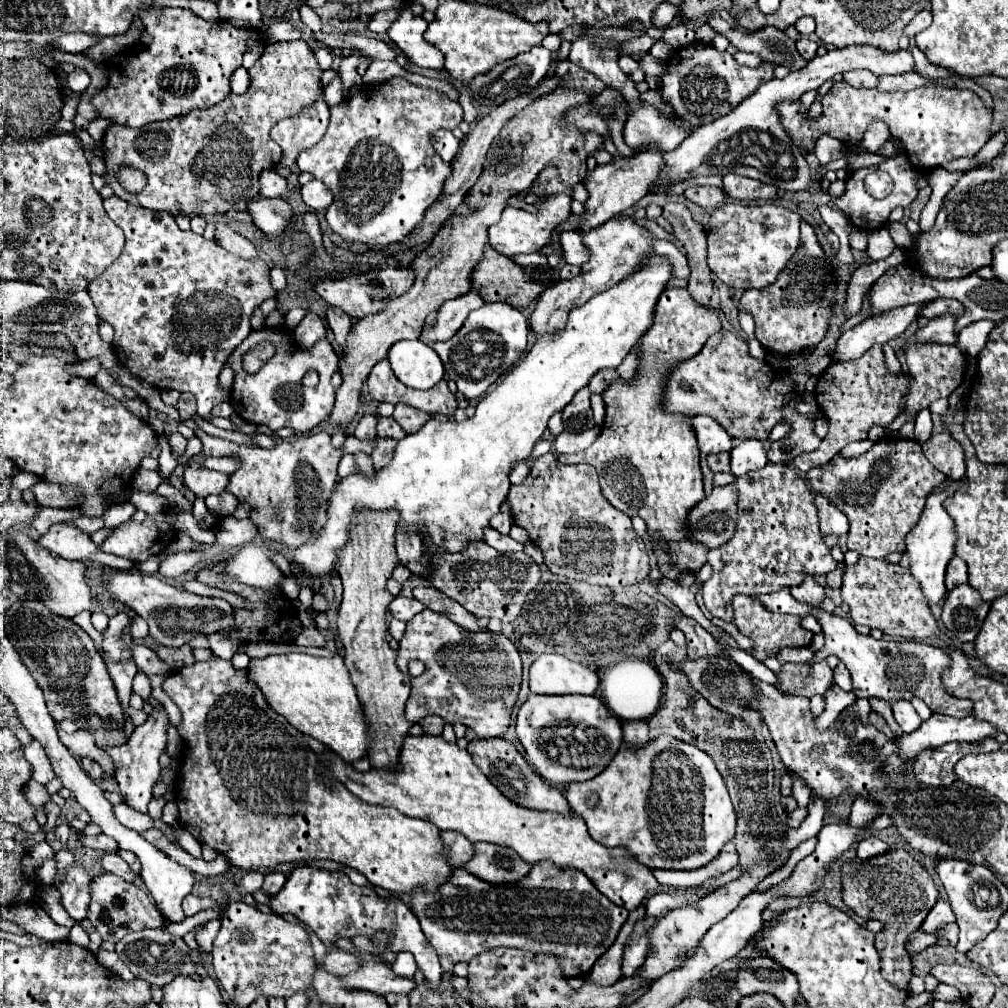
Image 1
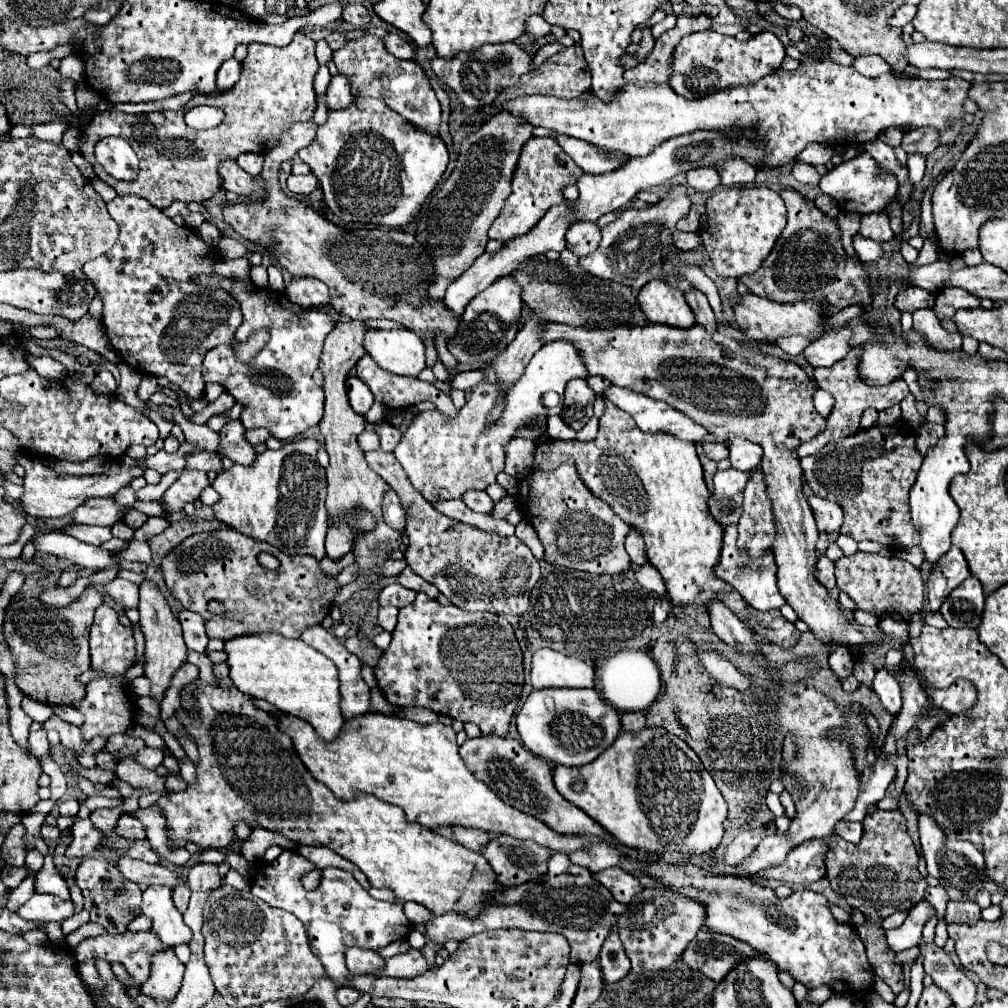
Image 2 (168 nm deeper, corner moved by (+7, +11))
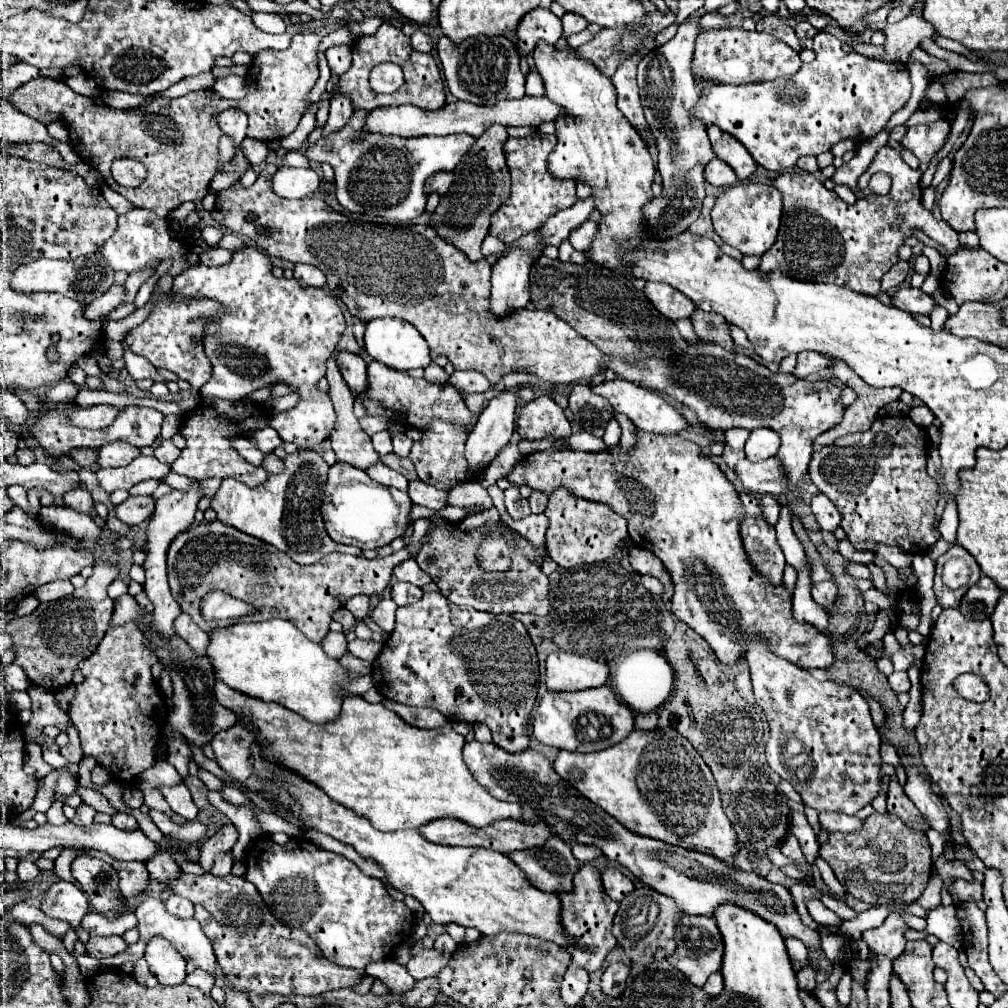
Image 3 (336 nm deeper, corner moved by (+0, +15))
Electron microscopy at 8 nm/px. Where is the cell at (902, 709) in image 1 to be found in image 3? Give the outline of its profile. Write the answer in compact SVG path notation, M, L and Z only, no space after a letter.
M892 672L888 676L888 682L890 682L890 686L892 686L892 690L896 694L910 690L910 680L908 680L908 674L906 672Z

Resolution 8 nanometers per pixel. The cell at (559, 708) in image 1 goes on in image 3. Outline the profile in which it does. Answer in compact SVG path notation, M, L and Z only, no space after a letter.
M608 686L580 692L546 692L536 708L534 738L542 744L570 752L598 752L622 742L634 730L634 714L616 700Z

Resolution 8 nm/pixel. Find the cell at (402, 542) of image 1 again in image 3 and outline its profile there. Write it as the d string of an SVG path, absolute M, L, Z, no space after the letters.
M376 462L374 466L370 466L370 468L366 470L366 474L368 474L372 480L376 480L378 484L392 486L392 488L398 488L398 490L402 490L402 492L406 492L406 488L408 488L408 480L406 480L400 472L388 468L388 466L382 464L382 462Z

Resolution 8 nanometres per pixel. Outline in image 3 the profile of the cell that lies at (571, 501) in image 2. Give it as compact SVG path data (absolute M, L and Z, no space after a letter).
M558 488L558 492L550 496L546 516L550 520L550 528L546 532L546 550L548 556L562 568L572 568L584 562L602 562L624 548L628 540L626 520L622 516L606 508L606 504L572 498L570 492L564 492L564 488Z

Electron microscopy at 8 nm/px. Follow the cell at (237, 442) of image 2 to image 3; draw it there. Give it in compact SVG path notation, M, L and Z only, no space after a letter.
M268 454L262 466L264 466L270 474L280 474L280 472L284 472L284 462L282 462L280 458L276 458L274 454Z

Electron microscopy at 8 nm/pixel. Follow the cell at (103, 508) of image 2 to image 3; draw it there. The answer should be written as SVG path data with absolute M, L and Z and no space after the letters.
M128 496L128 500L124 500L120 506L114 508L114 514L122 522L136 526L152 516L154 504L156 504L156 498L152 496Z

